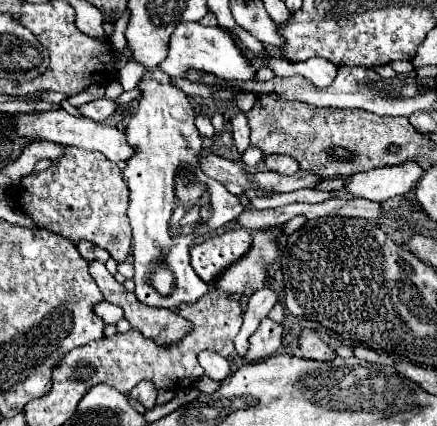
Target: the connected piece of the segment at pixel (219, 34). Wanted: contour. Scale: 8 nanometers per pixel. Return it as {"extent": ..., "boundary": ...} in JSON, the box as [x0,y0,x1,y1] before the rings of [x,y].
{"extent":[160,22,256,80],"boundary":[[[180,22],[174,28],[170,38],[170,52],[160,68],[172,78],[186,78],[186,72],[192,68],[214,74],[218,80],[250,80],[256,74],[228,32],[220,30],[218,26],[206,28],[198,22]]]}

